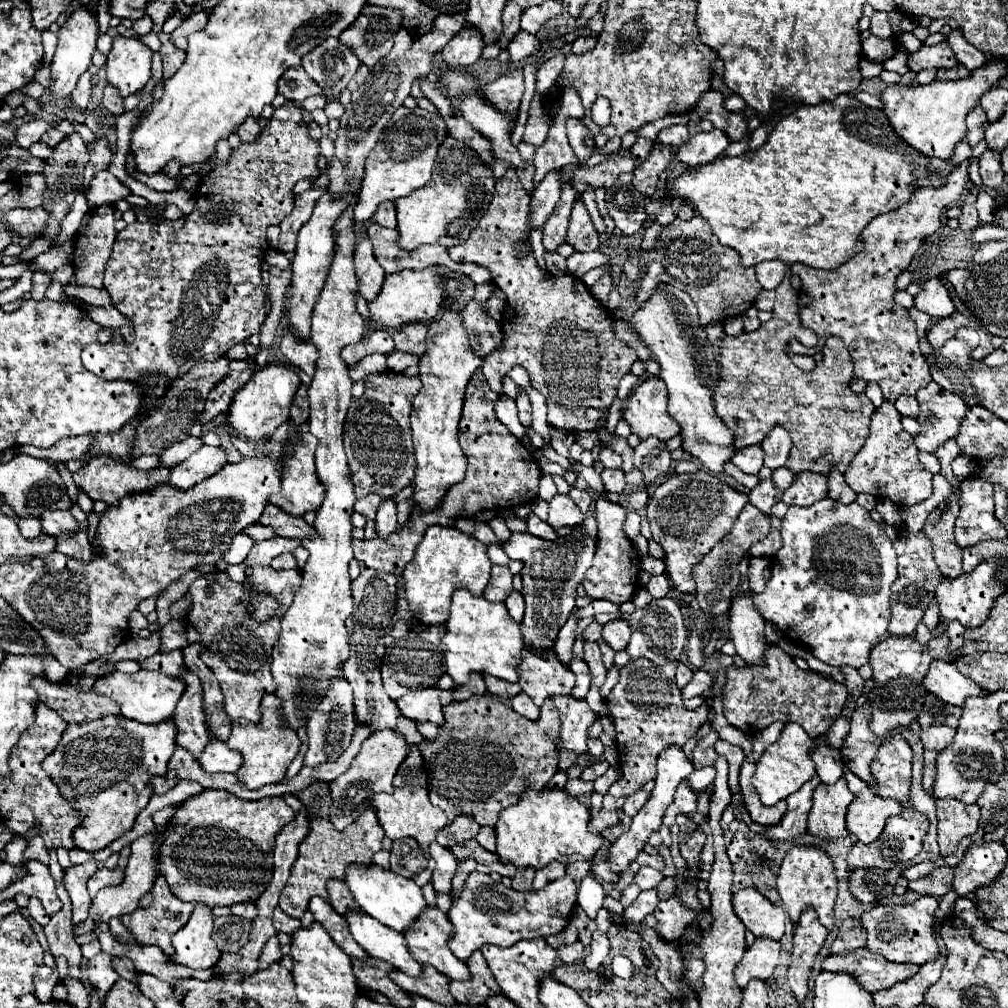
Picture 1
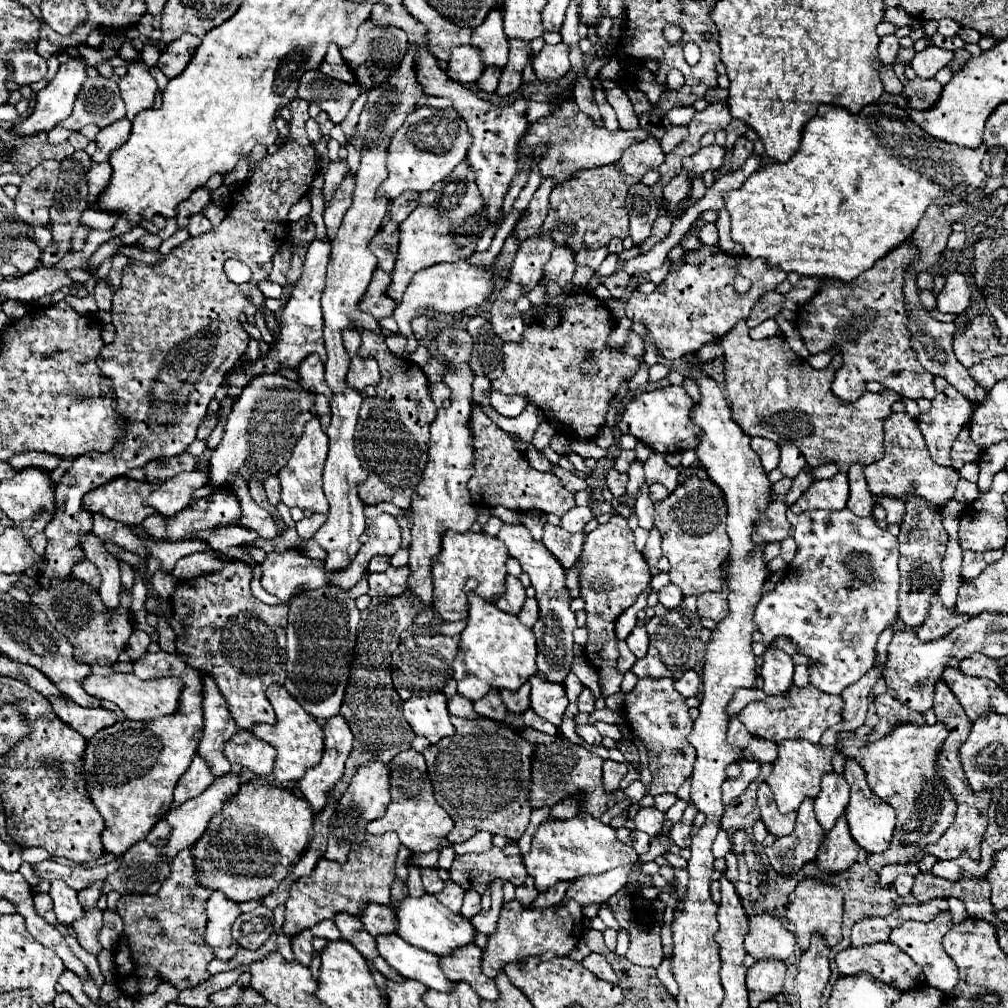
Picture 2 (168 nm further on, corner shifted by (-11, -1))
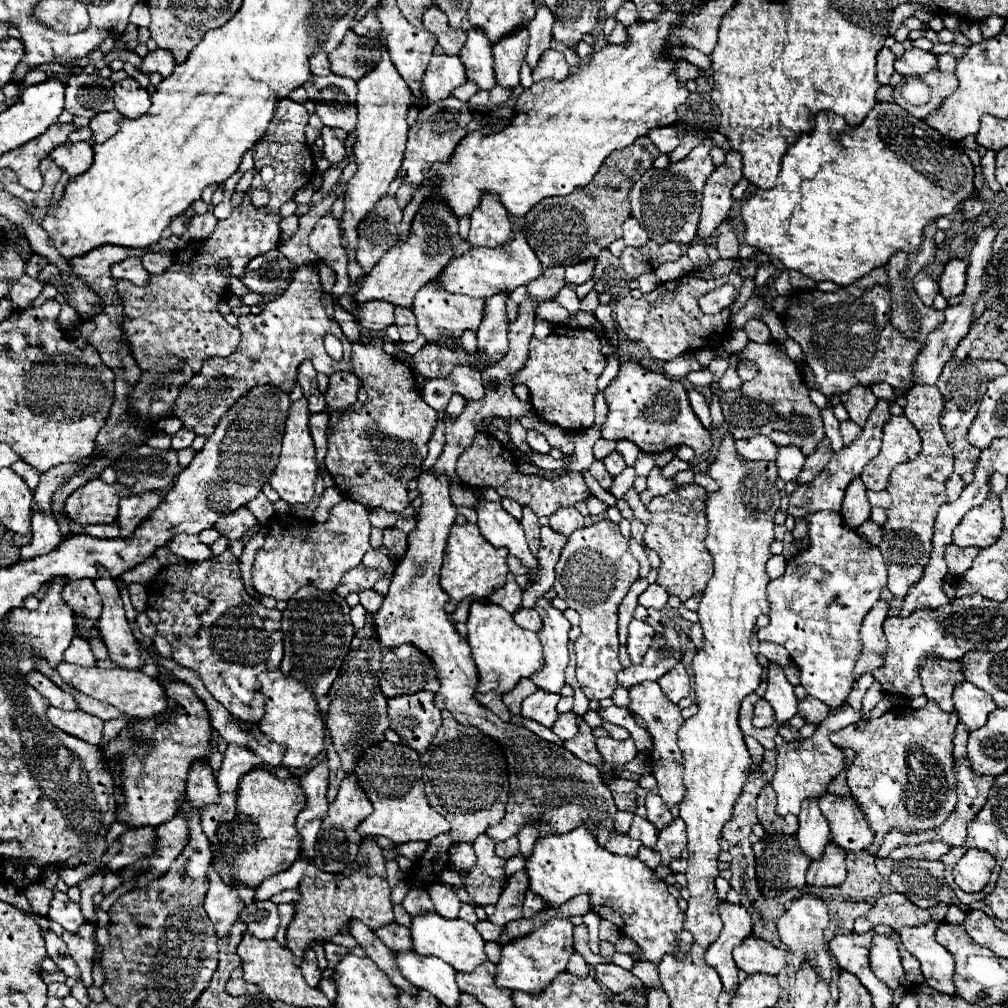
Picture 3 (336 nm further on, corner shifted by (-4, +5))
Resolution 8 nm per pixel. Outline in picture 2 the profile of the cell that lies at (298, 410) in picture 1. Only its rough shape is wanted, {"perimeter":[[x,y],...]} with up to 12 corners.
{"perimeter":[[315,394],[315,410],[323,430],[331,418],[325,394]]}

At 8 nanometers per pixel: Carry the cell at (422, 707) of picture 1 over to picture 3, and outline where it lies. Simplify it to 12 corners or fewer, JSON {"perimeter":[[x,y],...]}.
{"perimeter":[[432,692],[388,700],[400,744],[424,754],[442,724]]}

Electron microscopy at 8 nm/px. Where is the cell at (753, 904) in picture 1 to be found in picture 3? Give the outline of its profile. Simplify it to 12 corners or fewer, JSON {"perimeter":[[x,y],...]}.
{"perimeter":[[750,936],[734,962],[750,974],[778,976],[786,950]]}

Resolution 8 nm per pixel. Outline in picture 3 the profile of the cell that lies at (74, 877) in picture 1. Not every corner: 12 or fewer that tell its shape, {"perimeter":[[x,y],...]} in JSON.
{"perimeter":[[86,922],[78,934],[64,932],[70,956],[80,968],[86,988],[92,986],[94,926]]}

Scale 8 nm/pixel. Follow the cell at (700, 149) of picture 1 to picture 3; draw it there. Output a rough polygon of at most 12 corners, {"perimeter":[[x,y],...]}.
{"perimeter":[[712,142],[650,168],[630,214],[658,244],[694,244]]}

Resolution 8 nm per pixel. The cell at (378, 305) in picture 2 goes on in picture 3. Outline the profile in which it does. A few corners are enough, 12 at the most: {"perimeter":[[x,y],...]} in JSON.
{"perimeter":[[344,294],[340,304],[360,320],[364,332],[394,324],[394,306],[374,300],[358,308]]}

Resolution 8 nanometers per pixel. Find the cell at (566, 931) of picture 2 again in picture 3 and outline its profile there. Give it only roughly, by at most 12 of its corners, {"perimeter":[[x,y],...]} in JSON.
{"perimeter":[[572,924],[502,946],[496,984],[540,994],[566,972]]}

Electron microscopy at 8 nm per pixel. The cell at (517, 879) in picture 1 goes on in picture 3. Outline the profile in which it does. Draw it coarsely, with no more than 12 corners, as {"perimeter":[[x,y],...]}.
{"perimeter":[[524,870],[512,876],[488,920],[506,926],[522,918],[522,904],[528,890]]}

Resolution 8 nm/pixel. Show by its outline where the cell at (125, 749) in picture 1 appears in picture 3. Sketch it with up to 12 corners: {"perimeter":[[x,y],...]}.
{"perimeter":[[162,674],[172,714],[124,728],[118,822],[174,818],[188,770],[210,760],[212,724],[196,692]]}

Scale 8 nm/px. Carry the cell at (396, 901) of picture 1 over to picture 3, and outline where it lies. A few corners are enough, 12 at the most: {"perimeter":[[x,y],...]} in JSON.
{"perimeter":[[436,912],[416,916],[414,950],[458,972],[488,960],[478,930]]}

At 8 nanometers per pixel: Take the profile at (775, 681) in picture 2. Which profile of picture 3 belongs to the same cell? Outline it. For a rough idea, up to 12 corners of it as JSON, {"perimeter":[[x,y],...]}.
{"perimeter":[[778,664],[768,668],[764,698],[778,724],[798,712],[794,688]]}

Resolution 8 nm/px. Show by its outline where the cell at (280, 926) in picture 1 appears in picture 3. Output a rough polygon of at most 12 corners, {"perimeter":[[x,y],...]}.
{"perimeter":[[314,950],[306,954],[300,970],[310,986],[318,986],[322,970]]}

